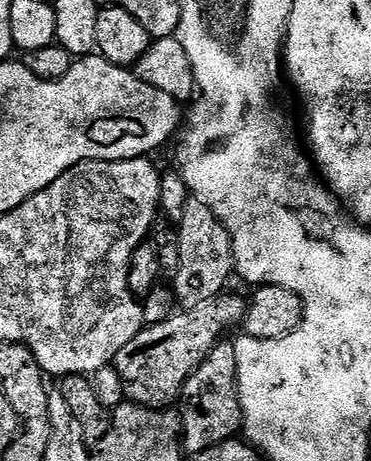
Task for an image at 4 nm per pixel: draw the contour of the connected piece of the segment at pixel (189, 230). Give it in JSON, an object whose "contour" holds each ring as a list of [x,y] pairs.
{"contour":[[[188,196],[185,203],[185,215],[177,222],[179,246],[181,247],[181,267],[173,279],[174,300],[183,309],[197,307],[205,299],[213,299],[228,288],[227,280],[235,273],[235,256],[229,231],[197,198]]]}

